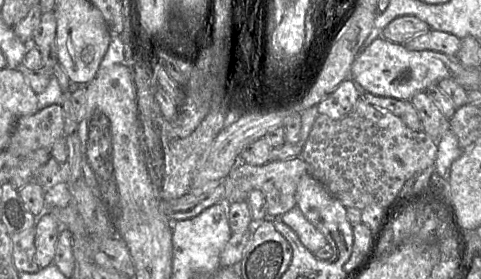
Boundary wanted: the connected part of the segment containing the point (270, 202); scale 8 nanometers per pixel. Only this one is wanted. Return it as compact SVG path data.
M300 156L283 161L270 161L264 165L239 162L222 182L225 182L227 199L230 203L247 201L247 196L252 190L260 190L266 198L268 216L280 218L283 214L296 207L297 186L305 173L307 173L307 165Z

